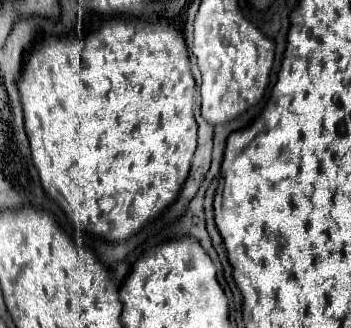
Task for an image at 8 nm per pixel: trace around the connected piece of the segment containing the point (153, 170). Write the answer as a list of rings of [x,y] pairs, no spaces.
[[[106,19],[100,27],[83,37],[49,37],[41,41],[31,53],[29,59],[23,67],[23,73],[17,81],[19,93],[21,93],[21,103],[25,111],[25,131],[29,137],[31,145],[31,155],[33,155],[33,165],[37,167],[41,185],[45,193],[61,205],[63,213],[79,229],[89,231],[97,237],[103,237],[109,243],[119,243],[129,239],[131,235],[139,233],[145,225],[149,225],[159,213],[169,209],[181,189],[183,183],[189,175],[193,153],[197,149],[197,123],[193,117],[193,99],[195,99],[195,79],[191,75],[191,65],[189,65],[189,55],[187,55],[187,45],[185,39],[179,35],[175,27],[171,27],[169,22],[164,21],[143,21],[143,19]]]

